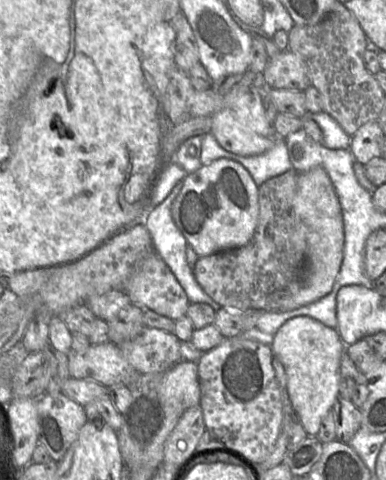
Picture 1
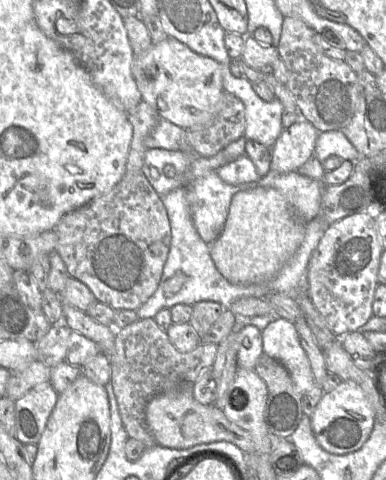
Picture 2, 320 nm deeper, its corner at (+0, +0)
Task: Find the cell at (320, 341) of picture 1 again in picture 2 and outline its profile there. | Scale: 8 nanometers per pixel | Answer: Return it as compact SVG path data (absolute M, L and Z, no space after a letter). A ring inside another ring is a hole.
M277 317L262 331L262 343L263 353L285 367L300 395L313 386L310 362L300 344L294 322Z

